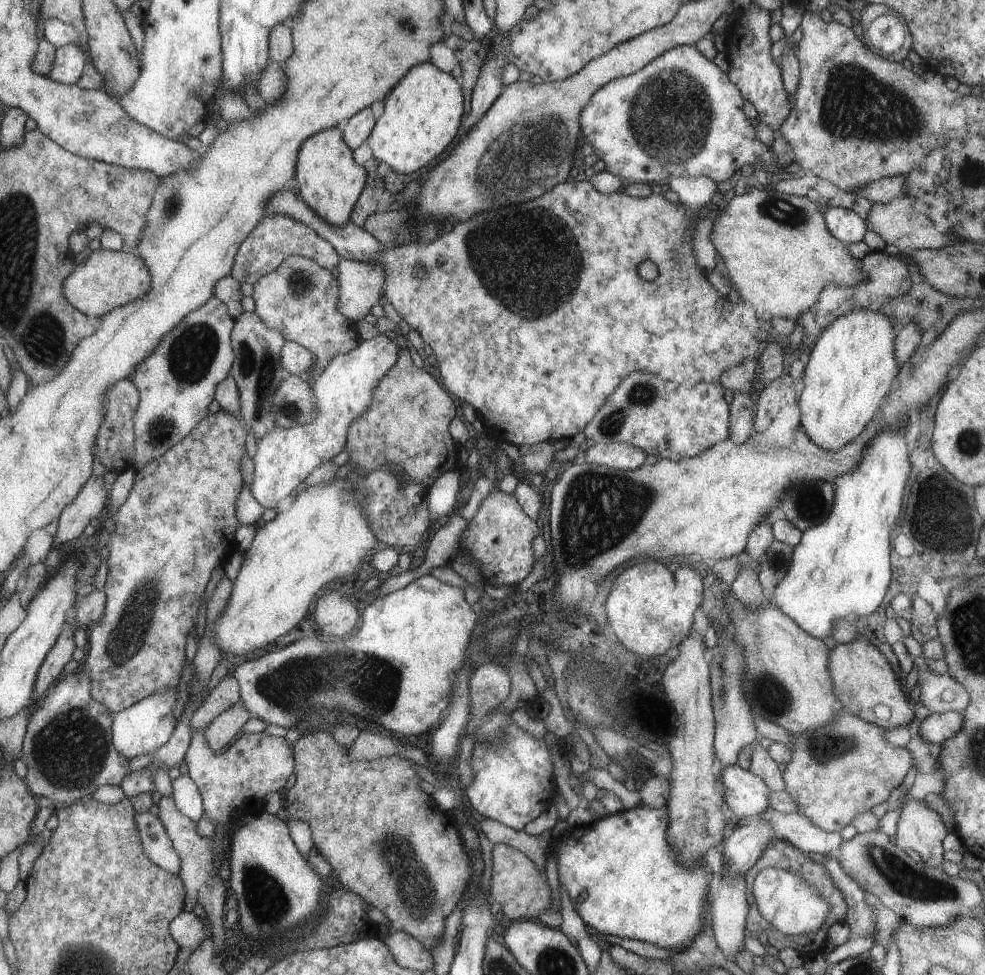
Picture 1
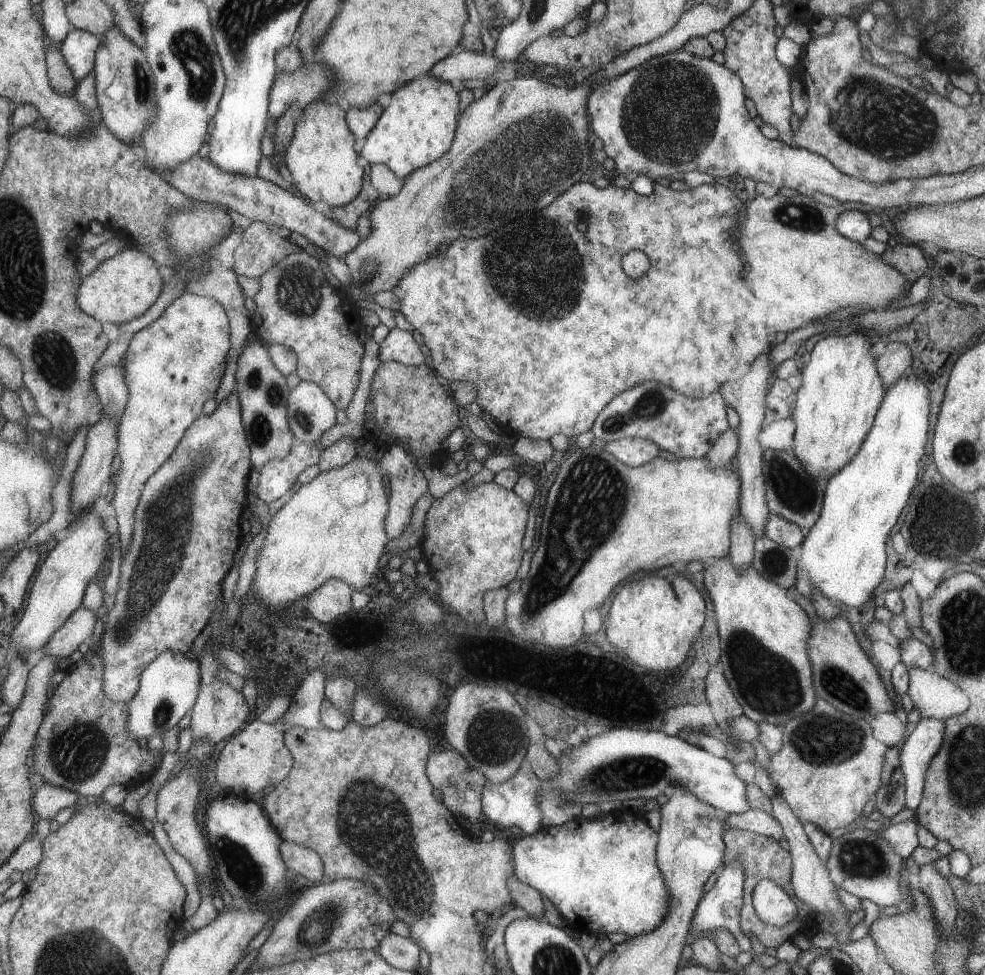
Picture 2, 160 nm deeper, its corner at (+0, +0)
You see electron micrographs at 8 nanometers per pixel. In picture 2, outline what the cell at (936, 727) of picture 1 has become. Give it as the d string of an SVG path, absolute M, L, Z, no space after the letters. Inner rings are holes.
M921 719L902 742L898 759L904 778L904 806L916 810L924 790L924 778L929 761L940 749L944 721Z

